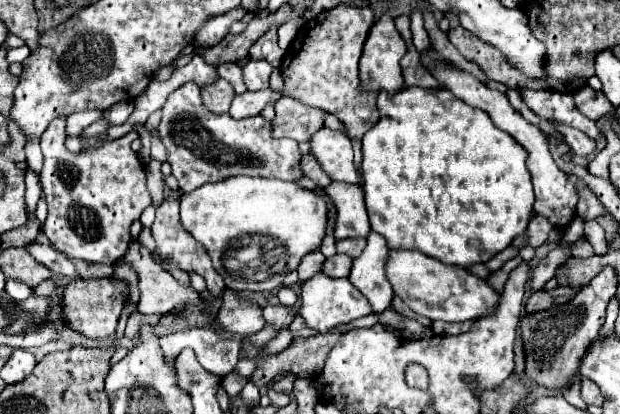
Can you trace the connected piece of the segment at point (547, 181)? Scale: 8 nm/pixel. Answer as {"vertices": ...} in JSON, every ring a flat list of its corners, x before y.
{"vertices":[[433,63,431,65,431,73,435,73,435,79,439,79,447,89,453,91,453,95,457,99,461,99,463,103,471,105,471,107,477,107,477,109,483,109,491,119,493,123,507,131,519,145,523,145,529,153,529,159,527,159,527,167,529,167,529,173,533,177,533,187,535,187,535,213,547,217,557,229,563,229,567,227,573,217,575,217,575,209,577,209,577,201,579,201,579,193,577,193,577,187,575,183,567,181,565,173,557,167,557,163,553,161,551,153,549,153,549,143,547,143,547,137,541,133,539,127,531,125,529,121,525,121,509,103,509,99,499,93,499,91,491,91,489,87,485,87,483,83,479,83,477,77,453,67,453,65,441,65,441,63]]}

